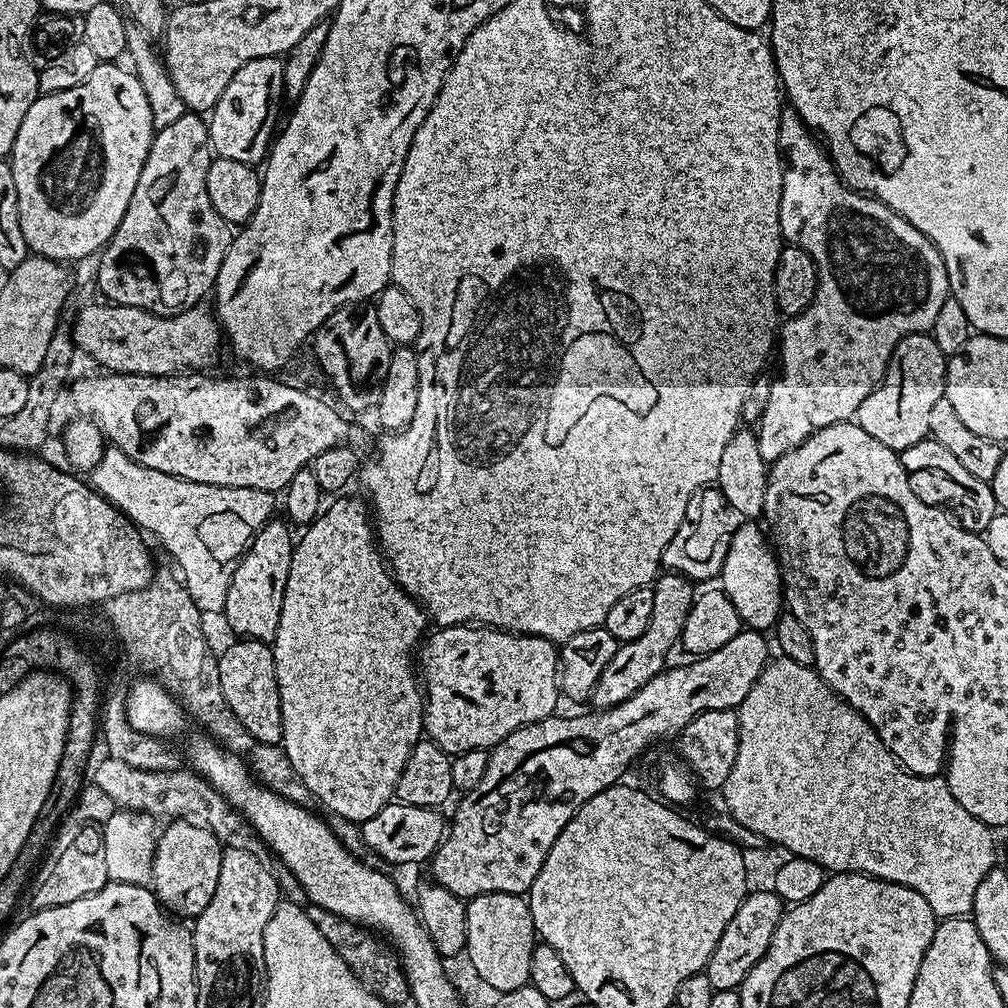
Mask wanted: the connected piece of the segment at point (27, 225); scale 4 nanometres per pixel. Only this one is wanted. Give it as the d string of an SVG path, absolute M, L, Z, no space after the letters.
M116 62L97 63L86 82L70 90L37 95L30 110L26 110L26 118L22 118L10 163L14 186L18 186L18 232L37 256L61 262L95 257L115 236L130 206L154 129L150 105L139 79L132 70L120 66Z

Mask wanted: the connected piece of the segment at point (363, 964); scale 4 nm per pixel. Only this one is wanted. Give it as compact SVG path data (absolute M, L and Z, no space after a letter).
M314 906L307 913L311 921L318 926L318 930L322 932L322 936L334 946L336 952L346 962L351 972L375 996L384 1001L385 1005L392 1006L392 1004L402 1004L404 1002L406 1004L409 1001L411 992L408 980L400 967L399 957L393 951L390 951L383 941L380 941L375 935L366 933L363 929L347 924L325 908Z

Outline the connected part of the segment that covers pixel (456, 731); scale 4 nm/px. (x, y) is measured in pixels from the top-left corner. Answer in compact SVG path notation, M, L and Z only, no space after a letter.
M455 624L453 628L437 627L435 631L436 633L432 637L429 635L419 645L418 676L422 681L422 695L424 698L424 732L427 739L434 741L443 752L455 754L466 750L478 750L479 748L491 750L496 745L501 744L514 730L518 730L527 724L544 720L557 711L556 699L561 699L562 693L558 679L558 648L553 641L541 636L521 636L514 632L504 632L500 628L473 626L470 624Z

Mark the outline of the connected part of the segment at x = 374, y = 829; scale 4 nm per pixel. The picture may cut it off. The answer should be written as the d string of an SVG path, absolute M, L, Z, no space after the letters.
M393 802L387 804L374 818L363 821L359 825L360 835L364 837L364 844L370 846L381 858L392 864L420 864L431 861L436 847L446 835L446 820L440 817L441 813L435 808L410 806Z

